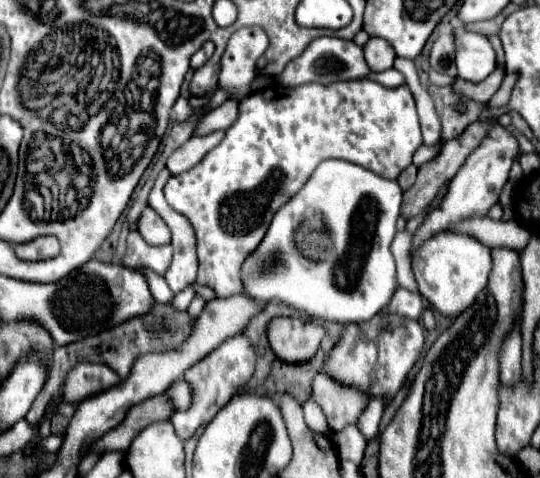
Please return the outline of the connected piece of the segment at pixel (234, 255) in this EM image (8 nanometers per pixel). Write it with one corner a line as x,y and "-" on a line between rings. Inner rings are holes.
349,80
329,86
305,84
301,88
285,88
277,84
249,94
239,102
239,116
227,128
221,144
191,170
171,176
165,184
167,204
187,216
197,234
197,284
213,288
219,298
239,294
239,268
243,260
257,248
261,236
265,236
273,214
303,188
323,160
343,158
393,180
411,164
411,156
421,144
423,136
415,100
405,84
397,88
387,88
373,80

